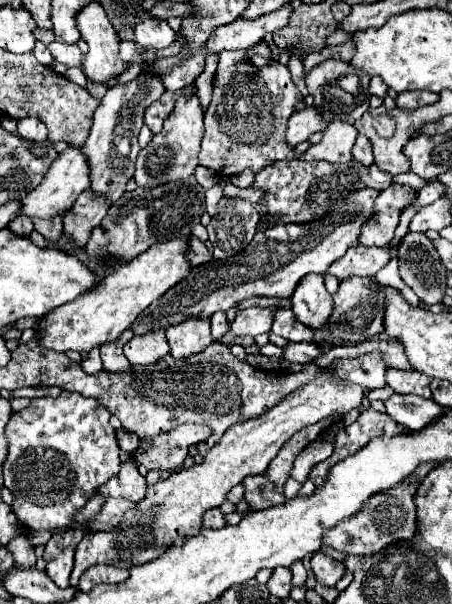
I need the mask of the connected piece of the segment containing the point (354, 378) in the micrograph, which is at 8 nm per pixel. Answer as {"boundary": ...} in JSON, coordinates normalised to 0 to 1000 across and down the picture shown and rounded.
{"boundary":[[[834,583],[808,586],[785,596],[737,596],[728,613],[750,616],[763,626],[763,639],[750,642],[746,636],[728,632],[728,623],[715,619],[701,632],[653,646],[639,659],[617,666],[604,679],[569,689],[560,695],[542,695],[515,702],[493,725],[462,745],[445,768],[423,775],[400,775],[383,781],[369,795],[325,805],[325,821],[303,834],[303,841],[285,844],[263,871],[263,884],[254,881],[201,881],[184,887],[166,911],[166,940],[157,947],[157,970],[175,967],[175,954],[210,937],[210,934],[246,934],[263,940],[290,940],[312,930],[330,930],[365,914],[392,891],[423,891],[445,874],[449,848],[489,838],[498,818],[533,801],[533,795],[551,785],[577,785],[595,772],[600,758],[613,755],[617,742],[670,705],[697,702],[710,692],[723,692],[741,682],[772,682],[799,672],[799,659],[808,646],[830,646],[852,639],[852,613],[856,606],[843,599]]]}

